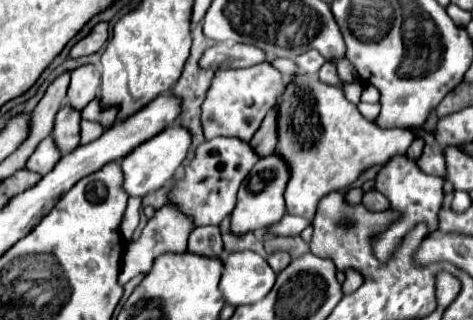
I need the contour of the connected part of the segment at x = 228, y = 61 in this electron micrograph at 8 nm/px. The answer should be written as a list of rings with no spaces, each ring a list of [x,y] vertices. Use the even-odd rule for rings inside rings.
[[[218,43],[218,45],[212,45],[212,47],[208,47],[204,51],[198,65],[202,69],[212,69],[212,71],[218,71],[218,69],[242,69],[242,67],[258,65],[264,59],[266,59],[266,55],[254,45]]]

